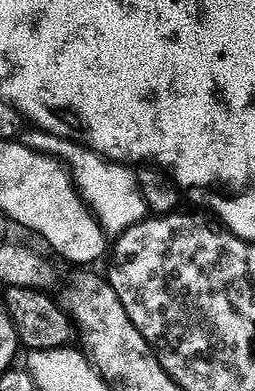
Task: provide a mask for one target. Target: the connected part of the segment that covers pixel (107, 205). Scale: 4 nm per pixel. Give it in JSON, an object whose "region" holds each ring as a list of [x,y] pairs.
{"region":[[[23,130],[20,141],[25,147],[53,155],[65,164],[75,187],[78,188],[78,194],[86,202],[86,206],[98,216],[98,223],[107,236],[120,236],[128,228],[134,227],[147,218],[148,208],[138,188],[137,174],[129,166],[115,163],[104,158],[103,155],[97,155],[82,143],[76,143],[72,139],[65,139],[47,131]]]}

